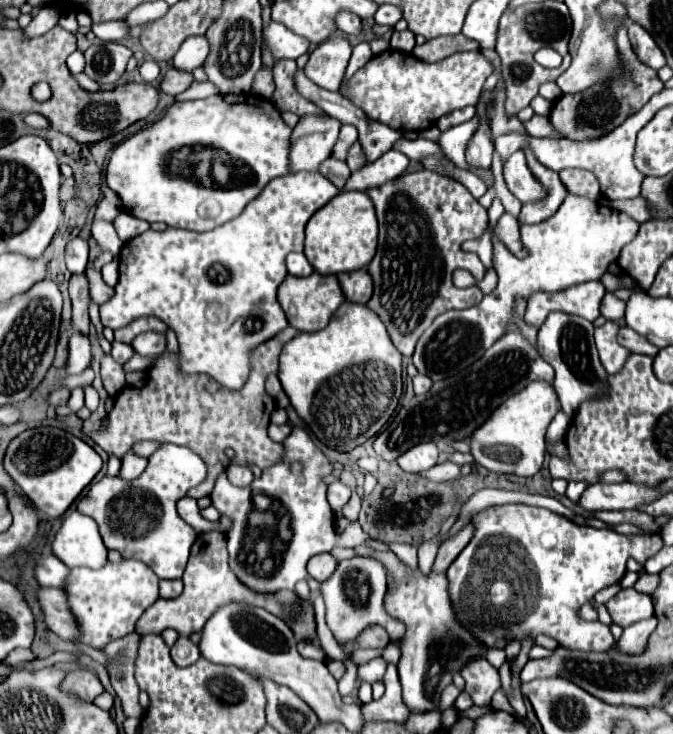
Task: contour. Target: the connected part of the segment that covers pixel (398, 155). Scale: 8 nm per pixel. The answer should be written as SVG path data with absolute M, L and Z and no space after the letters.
M388 150L378 160L368 162L360 170L352 172L344 190L360 190L366 192L368 188L378 188L388 180L402 176L408 168L408 158L398 150Z

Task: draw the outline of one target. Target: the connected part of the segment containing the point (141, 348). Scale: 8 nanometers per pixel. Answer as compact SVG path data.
M144 332L134 338L134 350L142 356L156 356L166 350L166 332Z

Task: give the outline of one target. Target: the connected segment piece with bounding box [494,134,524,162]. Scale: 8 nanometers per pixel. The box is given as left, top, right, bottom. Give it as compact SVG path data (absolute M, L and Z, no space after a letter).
M506 134L506 136L496 138L496 140L494 140L494 146L496 146L496 152L500 154L500 158L502 158L502 162L504 162L504 158L508 158L508 154L520 150L522 142L524 142L522 136L518 136L518 134Z

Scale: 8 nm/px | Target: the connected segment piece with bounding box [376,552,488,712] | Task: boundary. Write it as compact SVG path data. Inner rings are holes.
M394 552L376 554L394 576L394 584L386 590L384 608L390 616L398 618L406 626L404 638L400 640L402 656L398 660L404 702L410 710L438 710L436 700L440 698L440 692L452 682L454 672L460 672L470 660L484 656L488 646L482 646L482 642L474 638L468 628L462 626L462 622L458 622L456 612L452 612L446 574L436 574L434 570L430 570L430 574L422 574L420 568L406 566Z

